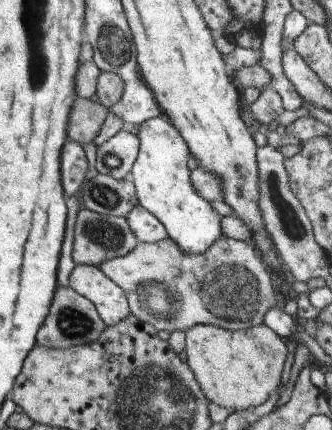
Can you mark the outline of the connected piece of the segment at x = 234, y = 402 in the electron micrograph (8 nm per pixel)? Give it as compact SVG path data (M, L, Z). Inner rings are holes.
M261 324L238 331L195 325L184 331L185 362L207 400L234 412L263 404L286 372L286 344Z

